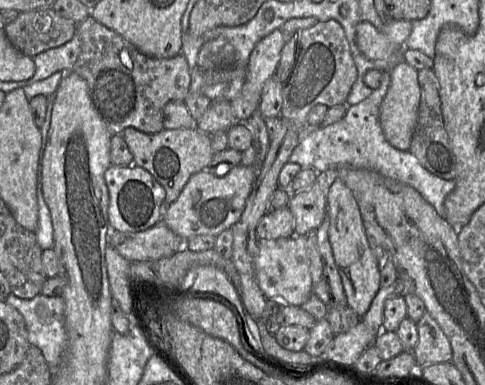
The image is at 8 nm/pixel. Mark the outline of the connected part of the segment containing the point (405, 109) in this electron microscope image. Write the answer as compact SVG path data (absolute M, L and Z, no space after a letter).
M402 59L390 71L390 84L379 110L379 121L386 140L396 149L406 151L410 147L418 121L420 98L418 70Z

